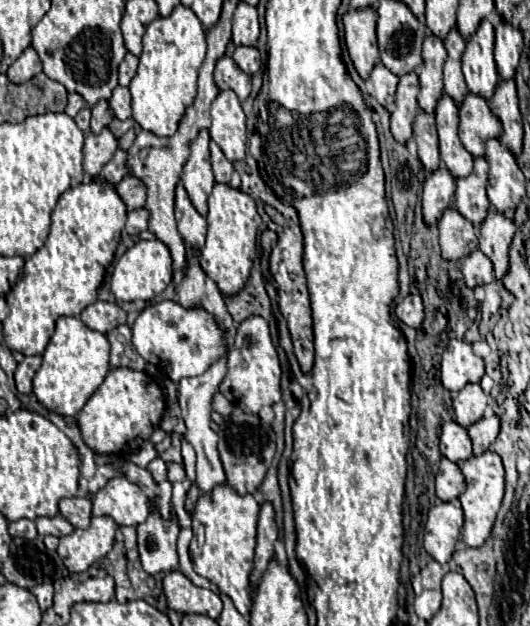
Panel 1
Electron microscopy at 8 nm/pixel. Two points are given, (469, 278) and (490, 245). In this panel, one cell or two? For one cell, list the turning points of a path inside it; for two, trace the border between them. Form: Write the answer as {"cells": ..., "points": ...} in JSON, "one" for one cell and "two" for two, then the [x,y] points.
{"cells":"two","points":[[479,249],[492,261],[495,279]]}

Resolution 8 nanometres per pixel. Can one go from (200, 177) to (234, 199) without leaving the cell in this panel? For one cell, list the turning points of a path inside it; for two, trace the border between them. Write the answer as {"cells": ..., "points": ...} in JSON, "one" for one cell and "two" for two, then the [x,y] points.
{"cells":"two","points":[[206,217],[207,201],[210,197],[211,189],[214,189],[214,184],[217,184],[218,182]]}

